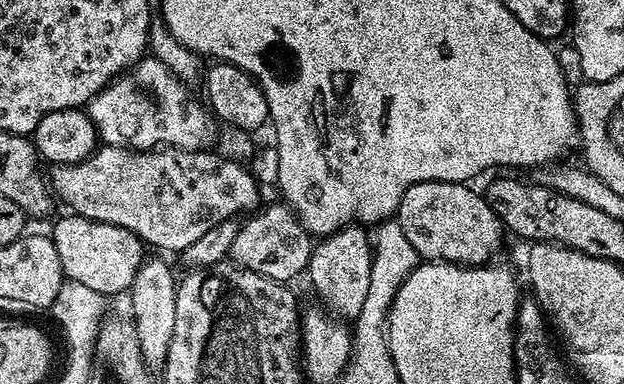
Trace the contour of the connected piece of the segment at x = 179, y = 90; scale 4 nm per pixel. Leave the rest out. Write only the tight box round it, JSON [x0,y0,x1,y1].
[86,56,217,150]

